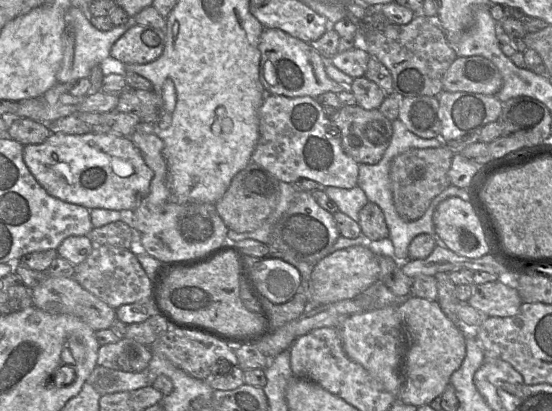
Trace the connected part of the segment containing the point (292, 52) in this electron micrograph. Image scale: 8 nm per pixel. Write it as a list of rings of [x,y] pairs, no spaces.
[[[264,29],[260,36],[259,79],[264,89],[271,95],[287,98],[312,97],[326,92],[338,95],[350,91],[350,85],[340,85],[331,80],[326,72],[326,62],[310,44],[290,36],[280,29]]]

